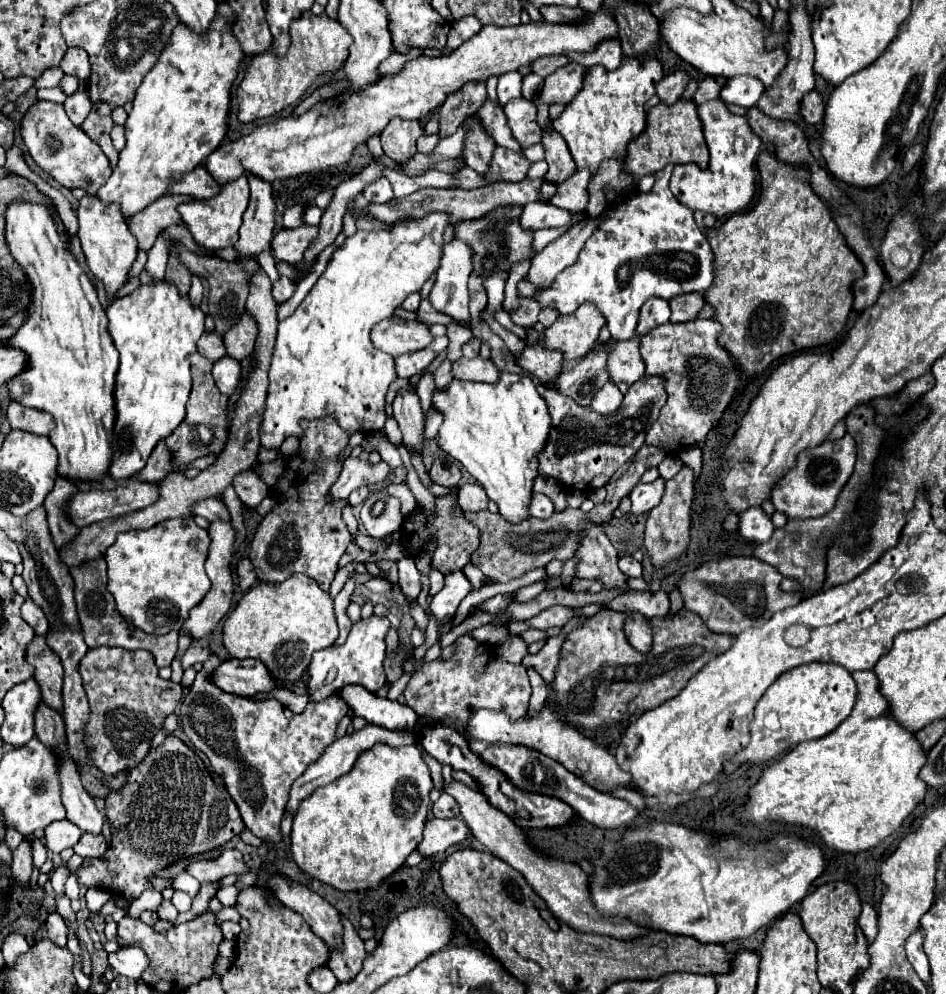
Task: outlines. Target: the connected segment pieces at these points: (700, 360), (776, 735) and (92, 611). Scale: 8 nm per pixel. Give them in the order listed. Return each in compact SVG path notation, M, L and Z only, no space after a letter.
M696 319L686 323L668 323L642 337L640 353L646 363L646 375L664 375L668 403L662 415L646 433L646 443L656 447L682 449L690 445L704 445L706 435L714 429L724 409L740 385L738 361L720 345L718 337L722 325L714 319Z
M812 663L780 675L756 705L752 721L752 737L744 751L732 757L734 763L764 763L790 747L812 741L834 731L854 709L858 687L850 671L836 663Z
M104 557L80 563L70 569L70 575L74 577L74 597L78 605L78 617L84 629L84 639L90 649L106 645L106 647L122 647L122 649L146 649L156 657L158 667L168 667L176 655L178 649L178 631L166 633L166 635L154 635L144 633L142 629L136 629L130 625L116 609L112 593L106 589L106 561Z

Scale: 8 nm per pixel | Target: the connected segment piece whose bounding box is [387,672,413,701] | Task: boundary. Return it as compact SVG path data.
M404 673L399 680L393 683L388 691L387 697L388 699L394 701L404 692L408 681L413 673Z

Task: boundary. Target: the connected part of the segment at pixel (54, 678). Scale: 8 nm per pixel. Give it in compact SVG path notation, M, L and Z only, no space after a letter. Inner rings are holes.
M36 635L28 645L28 663L34 665L34 679L42 689L42 701L62 713L62 679L64 669L60 657L48 647L46 635Z

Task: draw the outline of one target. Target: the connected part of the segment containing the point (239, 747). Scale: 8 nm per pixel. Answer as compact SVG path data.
M214 655L202 665L202 671L196 673L182 701L180 721L194 747L210 759L214 771L224 779L244 825L256 837L276 843L282 839L280 821L292 781L336 741L336 727L348 713L348 707L334 695L324 701L308 703L302 713L288 719L284 717L284 705L276 699L250 699L218 689L212 681L212 673L218 665L220 659Z

